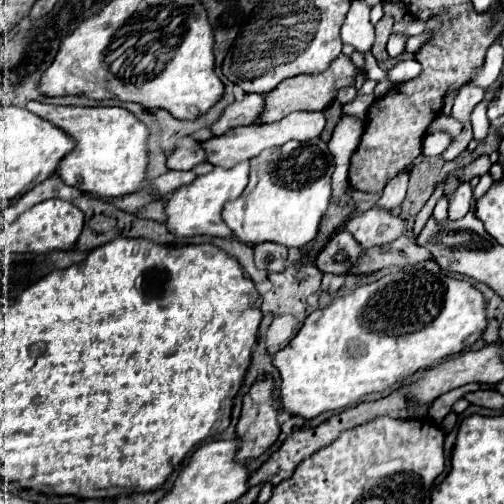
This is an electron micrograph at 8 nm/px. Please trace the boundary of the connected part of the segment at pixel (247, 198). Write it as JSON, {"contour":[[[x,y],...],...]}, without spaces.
{"contour":[[[290,140],[282,148],[270,148],[250,160],[250,180],[244,192],[224,204],[222,220],[234,238],[256,246],[260,242],[276,242],[286,248],[304,248],[316,238],[320,220],[330,204],[334,160],[328,146],[320,140]]]}

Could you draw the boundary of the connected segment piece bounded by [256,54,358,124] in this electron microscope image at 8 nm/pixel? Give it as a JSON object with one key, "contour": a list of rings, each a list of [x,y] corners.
{"contour":[[[340,54],[328,70],[320,72],[320,74],[312,74],[312,76],[294,76],[284,80],[278,88],[274,88],[272,92],[268,92],[264,96],[264,112],[260,114],[260,118],[256,120],[256,124],[264,124],[264,122],[276,122],[284,116],[288,116],[290,112],[316,112],[316,110],[324,110],[330,106],[330,102],[334,102],[336,94],[340,88],[344,86],[352,86],[356,80],[358,68],[352,64],[352,60],[344,54]]]}

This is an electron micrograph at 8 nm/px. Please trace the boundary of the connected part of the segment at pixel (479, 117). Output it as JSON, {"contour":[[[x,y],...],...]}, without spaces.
{"contour":[[[482,100],[470,114],[470,124],[472,124],[472,130],[474,130],[474,138],[476,140],[486,140],[488,136],[488,118],[486,118],[486,100]]]}

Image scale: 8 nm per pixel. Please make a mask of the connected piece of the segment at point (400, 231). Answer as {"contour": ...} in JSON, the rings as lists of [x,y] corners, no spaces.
{"contour":[[[372,208],[364,212],[362,216],[356,216],[346,224],[346,230],[354,236],[354,240],[366,250],[372,246],[382,246],[398,236],[404,236],[406,222],[402,222],[392,212],[384,212],[378,208]]]}

